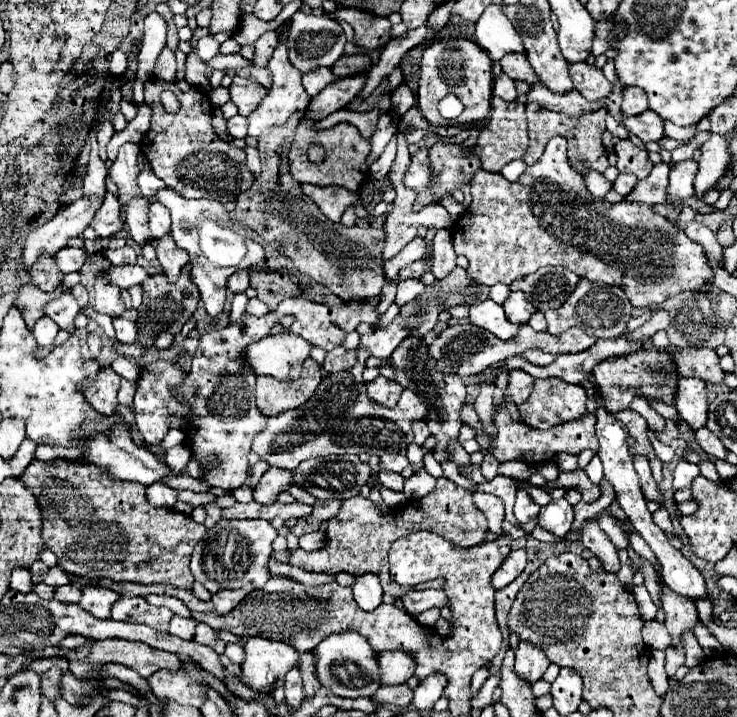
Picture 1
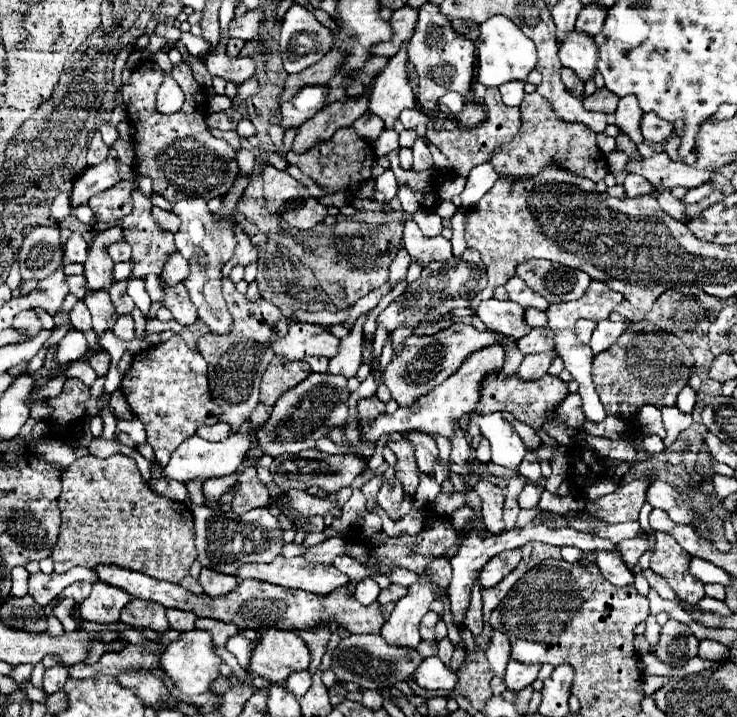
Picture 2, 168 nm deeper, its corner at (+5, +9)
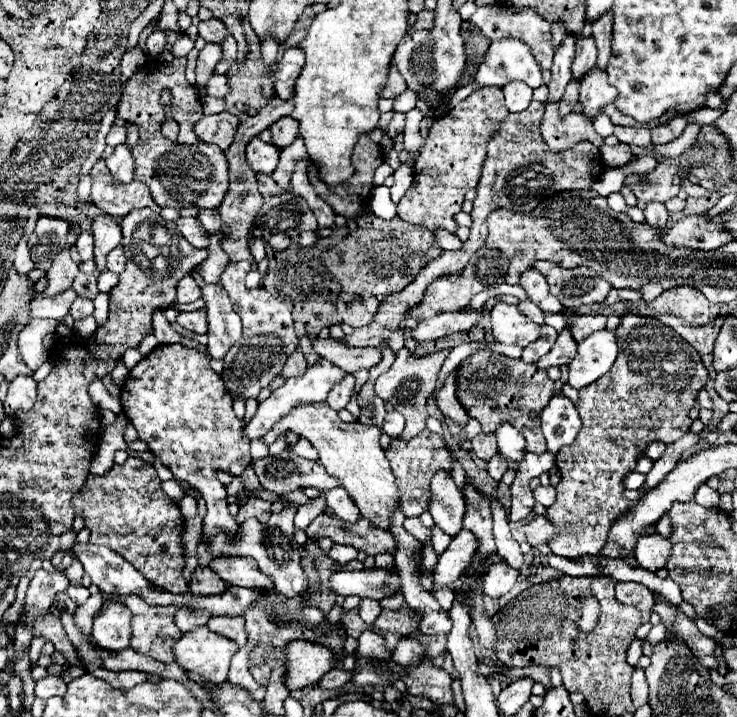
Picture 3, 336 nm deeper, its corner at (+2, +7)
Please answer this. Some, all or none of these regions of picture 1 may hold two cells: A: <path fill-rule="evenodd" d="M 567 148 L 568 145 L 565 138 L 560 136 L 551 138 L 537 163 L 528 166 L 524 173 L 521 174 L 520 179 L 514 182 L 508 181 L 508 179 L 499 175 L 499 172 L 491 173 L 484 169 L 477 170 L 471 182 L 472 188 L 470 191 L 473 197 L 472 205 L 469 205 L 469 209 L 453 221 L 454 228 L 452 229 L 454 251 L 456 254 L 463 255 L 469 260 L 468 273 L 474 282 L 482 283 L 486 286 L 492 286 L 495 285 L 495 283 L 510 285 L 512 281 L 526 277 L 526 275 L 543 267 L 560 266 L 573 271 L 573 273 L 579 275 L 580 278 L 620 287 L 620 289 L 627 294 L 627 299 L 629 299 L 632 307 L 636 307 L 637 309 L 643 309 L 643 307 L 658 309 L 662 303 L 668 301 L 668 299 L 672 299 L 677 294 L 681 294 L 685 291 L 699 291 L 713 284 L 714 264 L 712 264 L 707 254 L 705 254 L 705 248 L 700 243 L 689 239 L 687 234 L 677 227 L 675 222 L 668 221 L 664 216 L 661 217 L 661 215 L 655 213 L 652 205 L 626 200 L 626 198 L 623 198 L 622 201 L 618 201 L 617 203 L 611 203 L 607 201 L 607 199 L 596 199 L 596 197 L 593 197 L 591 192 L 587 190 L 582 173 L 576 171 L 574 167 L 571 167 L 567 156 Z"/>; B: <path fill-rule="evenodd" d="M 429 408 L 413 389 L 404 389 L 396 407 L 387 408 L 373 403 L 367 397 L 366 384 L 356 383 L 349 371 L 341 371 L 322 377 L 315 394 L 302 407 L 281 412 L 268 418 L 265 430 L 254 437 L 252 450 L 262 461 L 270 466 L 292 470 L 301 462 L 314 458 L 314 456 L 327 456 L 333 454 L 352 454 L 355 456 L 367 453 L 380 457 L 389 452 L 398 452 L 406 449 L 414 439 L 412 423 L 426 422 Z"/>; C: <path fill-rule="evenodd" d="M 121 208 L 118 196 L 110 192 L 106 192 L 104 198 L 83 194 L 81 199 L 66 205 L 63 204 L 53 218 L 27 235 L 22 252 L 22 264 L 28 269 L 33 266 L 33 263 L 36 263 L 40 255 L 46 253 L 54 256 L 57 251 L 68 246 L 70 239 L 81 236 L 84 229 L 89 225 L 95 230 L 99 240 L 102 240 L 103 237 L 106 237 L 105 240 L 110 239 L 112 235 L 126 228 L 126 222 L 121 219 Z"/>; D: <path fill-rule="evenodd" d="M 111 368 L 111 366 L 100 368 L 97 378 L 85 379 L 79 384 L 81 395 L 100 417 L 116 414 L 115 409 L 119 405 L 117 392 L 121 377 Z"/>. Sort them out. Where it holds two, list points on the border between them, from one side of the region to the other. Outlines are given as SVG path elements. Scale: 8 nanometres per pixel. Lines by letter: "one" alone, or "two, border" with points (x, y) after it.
A: one
B: one
C: two, border (104, 198), (100, 207), (92, 216), (90, 224)
D: one

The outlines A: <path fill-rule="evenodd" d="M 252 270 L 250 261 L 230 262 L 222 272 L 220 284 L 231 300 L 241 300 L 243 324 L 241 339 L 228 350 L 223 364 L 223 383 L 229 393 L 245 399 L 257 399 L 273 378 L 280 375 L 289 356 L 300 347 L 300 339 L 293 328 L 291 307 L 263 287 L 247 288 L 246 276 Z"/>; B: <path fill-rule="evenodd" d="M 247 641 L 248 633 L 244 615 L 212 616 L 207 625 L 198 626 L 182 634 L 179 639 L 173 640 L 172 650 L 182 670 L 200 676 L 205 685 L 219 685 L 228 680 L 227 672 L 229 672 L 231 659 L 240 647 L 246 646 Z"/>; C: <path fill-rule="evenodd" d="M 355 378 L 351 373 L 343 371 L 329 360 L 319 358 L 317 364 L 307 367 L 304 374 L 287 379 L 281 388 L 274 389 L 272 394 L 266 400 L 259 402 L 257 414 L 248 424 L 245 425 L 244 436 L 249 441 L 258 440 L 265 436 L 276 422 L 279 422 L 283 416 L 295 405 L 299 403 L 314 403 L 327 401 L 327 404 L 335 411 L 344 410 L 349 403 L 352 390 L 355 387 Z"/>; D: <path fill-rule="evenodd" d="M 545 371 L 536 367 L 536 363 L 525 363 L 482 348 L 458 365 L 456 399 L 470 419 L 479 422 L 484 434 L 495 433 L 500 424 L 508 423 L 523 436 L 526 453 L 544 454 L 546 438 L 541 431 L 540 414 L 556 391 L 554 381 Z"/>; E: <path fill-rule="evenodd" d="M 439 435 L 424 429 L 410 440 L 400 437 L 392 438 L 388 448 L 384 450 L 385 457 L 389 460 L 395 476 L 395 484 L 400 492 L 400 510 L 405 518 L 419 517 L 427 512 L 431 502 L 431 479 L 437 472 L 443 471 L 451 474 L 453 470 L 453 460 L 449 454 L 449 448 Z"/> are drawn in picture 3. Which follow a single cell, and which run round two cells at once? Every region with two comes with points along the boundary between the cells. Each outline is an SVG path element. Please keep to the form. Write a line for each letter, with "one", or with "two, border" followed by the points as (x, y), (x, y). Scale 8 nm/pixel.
A: one
B: two, border (205, 625), (229, 638), (239, 647)
C: two, border (347, 373), (328, 392), (326, 400)
D: one
E: one

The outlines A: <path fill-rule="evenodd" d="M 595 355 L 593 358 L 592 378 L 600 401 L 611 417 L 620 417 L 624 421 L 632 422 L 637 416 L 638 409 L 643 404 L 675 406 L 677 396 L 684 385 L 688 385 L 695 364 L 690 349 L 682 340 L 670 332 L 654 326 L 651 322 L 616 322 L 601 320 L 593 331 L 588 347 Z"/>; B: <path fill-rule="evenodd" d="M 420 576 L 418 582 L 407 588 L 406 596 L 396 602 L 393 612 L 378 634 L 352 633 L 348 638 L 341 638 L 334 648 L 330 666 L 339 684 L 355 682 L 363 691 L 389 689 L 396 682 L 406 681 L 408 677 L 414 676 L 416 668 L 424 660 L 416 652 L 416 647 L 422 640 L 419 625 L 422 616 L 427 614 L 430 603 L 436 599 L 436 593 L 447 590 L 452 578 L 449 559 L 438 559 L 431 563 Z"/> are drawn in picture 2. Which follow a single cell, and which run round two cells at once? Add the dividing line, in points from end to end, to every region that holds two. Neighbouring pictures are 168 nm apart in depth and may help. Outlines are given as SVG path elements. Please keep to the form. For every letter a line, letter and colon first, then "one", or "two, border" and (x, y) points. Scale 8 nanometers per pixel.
A: two, border (632, 322), (613, 344), (594, 354)
B: two, border (380, 633), (389, 644), (415, 649)

